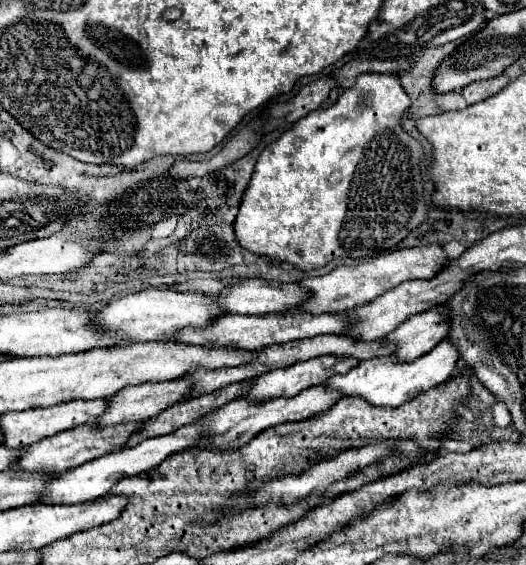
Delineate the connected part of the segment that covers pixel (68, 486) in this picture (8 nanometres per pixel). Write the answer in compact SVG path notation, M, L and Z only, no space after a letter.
M189 424L183 426L171 434L165 436L155 436L155 438L147 438L141 444L133 446L133 448L125 448L119 452L109 452L101 458L89 460L77 468L71 468L63 474L59 474L57 478L51 478L45 482L45 490L39 494L39 498L33 504L47 504L47 506L55 506L55 504L81 504L81 502L93 502L95 498L107 494L121 478L127 478L129 474L141 474L141 470L151 470L153 466L161 464L169 454L181 452L185 450L185 446L189 446L189 442L193 442L193 438L197 438L197 434L205 434L201 426L197 424Z

